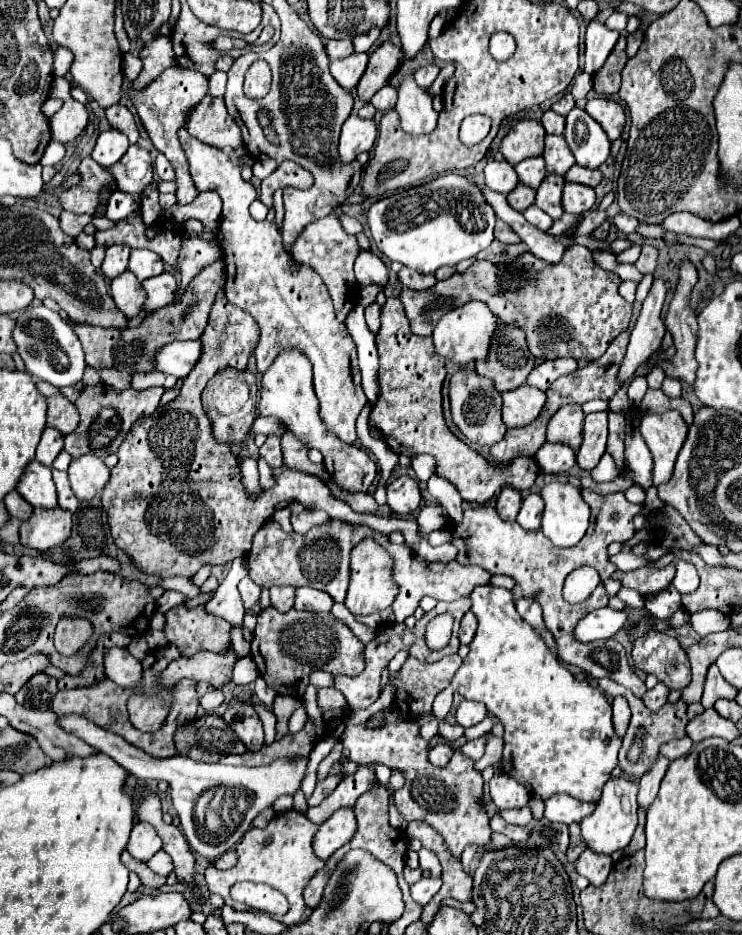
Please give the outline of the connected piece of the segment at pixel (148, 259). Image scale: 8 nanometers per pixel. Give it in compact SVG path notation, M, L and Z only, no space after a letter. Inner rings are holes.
M132 249L128 269L140 281L144 281L144 279L160 275L164 271L164 261L162 261L162 257L158 253L154 253L150 249Z

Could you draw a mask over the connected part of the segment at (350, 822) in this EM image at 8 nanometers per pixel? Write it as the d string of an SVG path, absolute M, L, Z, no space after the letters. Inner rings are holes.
M344 807L338 809L330 819L326 819L316 837L314 837L314 851L320 859L328 859L336 849L346 845L356 833L356 815L354 809Z

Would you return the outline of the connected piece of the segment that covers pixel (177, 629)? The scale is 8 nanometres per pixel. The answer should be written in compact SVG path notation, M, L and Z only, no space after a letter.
M178 605L165 617L164 635L182 655L194 655L200 649L222 651L230 643L230 623L208 615L204 607L184 609L184 605Z

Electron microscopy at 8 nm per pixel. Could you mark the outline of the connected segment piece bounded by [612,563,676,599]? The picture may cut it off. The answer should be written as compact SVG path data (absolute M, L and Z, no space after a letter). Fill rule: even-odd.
M666 565L664 569L652 569L652 567L642 567L642 569L634 569L634 571L616 571L612 575L612 579L620 581L622 587L628 589L636 589L644 599L652 597L664 589L668 589L668 585L672 583L676 569L674 565Z

